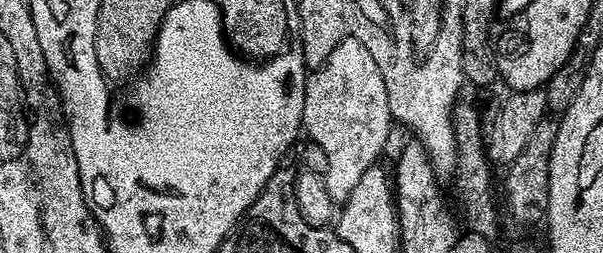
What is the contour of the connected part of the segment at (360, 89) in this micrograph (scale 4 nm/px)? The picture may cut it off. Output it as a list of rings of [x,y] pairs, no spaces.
[[[346,38],[334,46],[330,58],[304,81],[304,123],[307,139],[322,148],[327,157],[324,177],[330,198],[343,205],[358,186],[362,174],[377,163],[388,144],[388,131],[394,128],[390,102],[386,98],[386,82],[378,62],[370,50],[354,38]]]

